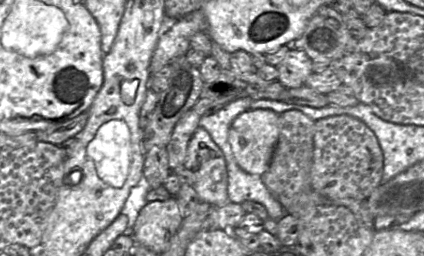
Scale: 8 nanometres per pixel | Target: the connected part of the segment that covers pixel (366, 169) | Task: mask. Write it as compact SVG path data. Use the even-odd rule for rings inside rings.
M336 115L315 121L311 183L320 195L330 200L366 201L381 184L383 160L378 139L361 120Z

